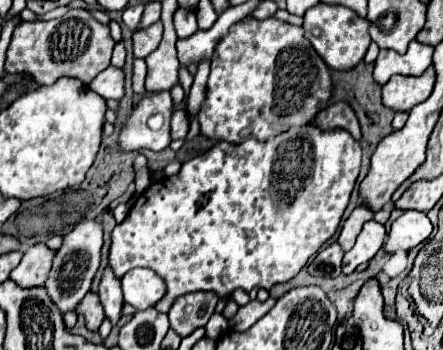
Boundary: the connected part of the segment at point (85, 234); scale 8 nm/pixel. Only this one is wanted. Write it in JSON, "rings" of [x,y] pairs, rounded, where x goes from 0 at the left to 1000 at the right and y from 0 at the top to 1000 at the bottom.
{"rings":[[[214,629],[183,634],[156,669],[142,674],[142,697],[124,720],[120,760],[106,783],[102,811],[97,811],[97,823],[106,829],[106,840],[115,846],[115,857],[124,863],[124,874],[133,880],[138,897],[169,891],[178,863],[205,829],[205,806],[210,806],[210,794],[223,771],[223,754],[228,754],[228,703],[233,703],[233,651]]]}

